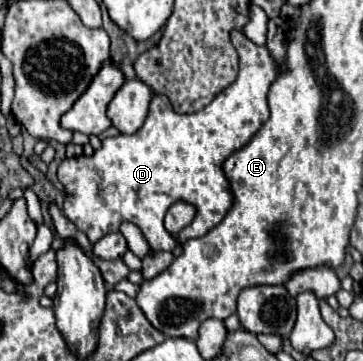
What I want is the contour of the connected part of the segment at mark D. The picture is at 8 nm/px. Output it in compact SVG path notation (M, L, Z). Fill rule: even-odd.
M232 31L230 37L239 56L237 79L208 107L192 115L182 115L170 107L168 97L156 95L150 101L146 123L136 133L108 137L102 141L102 147L94 151L94 155L90 157L80 155L74 159L64 159L60 163L58 179L66 191L64 213L82 233L86 233L90 243L96 243L104 235L118 231L120 223L130 221L136 227L140 227L152 251L160 251L160 249L172 251L176 241L164 229L164 215L170 209L170 205L174 205L176 201L186 201L196 207L196 217L188 225L188 239L206 235L206 231L210 231L224 219L226 211L232 205L232 193L228 191L228 181L224 179L222 163L234 151L242 149L256 135L256 131L260 129L260 123L268 119L266 95L270 85L280 74L281 65L285 62L285 60L280 63L274 61L266 46L257 46L240 31Z

